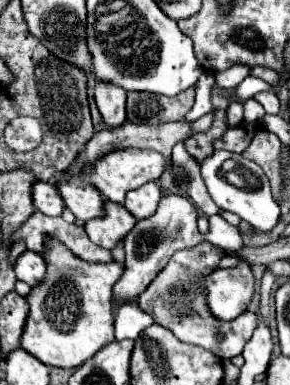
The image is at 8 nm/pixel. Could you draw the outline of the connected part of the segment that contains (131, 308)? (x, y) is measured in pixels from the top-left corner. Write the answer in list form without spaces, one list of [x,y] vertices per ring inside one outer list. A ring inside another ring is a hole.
[[[122,304],[116,310],[116,340],[136,340],[140,336],[140,332],[144,328],[148,328],[152,324],[152,316],[146,314],[144,310],[140,310],[136,304]]]

